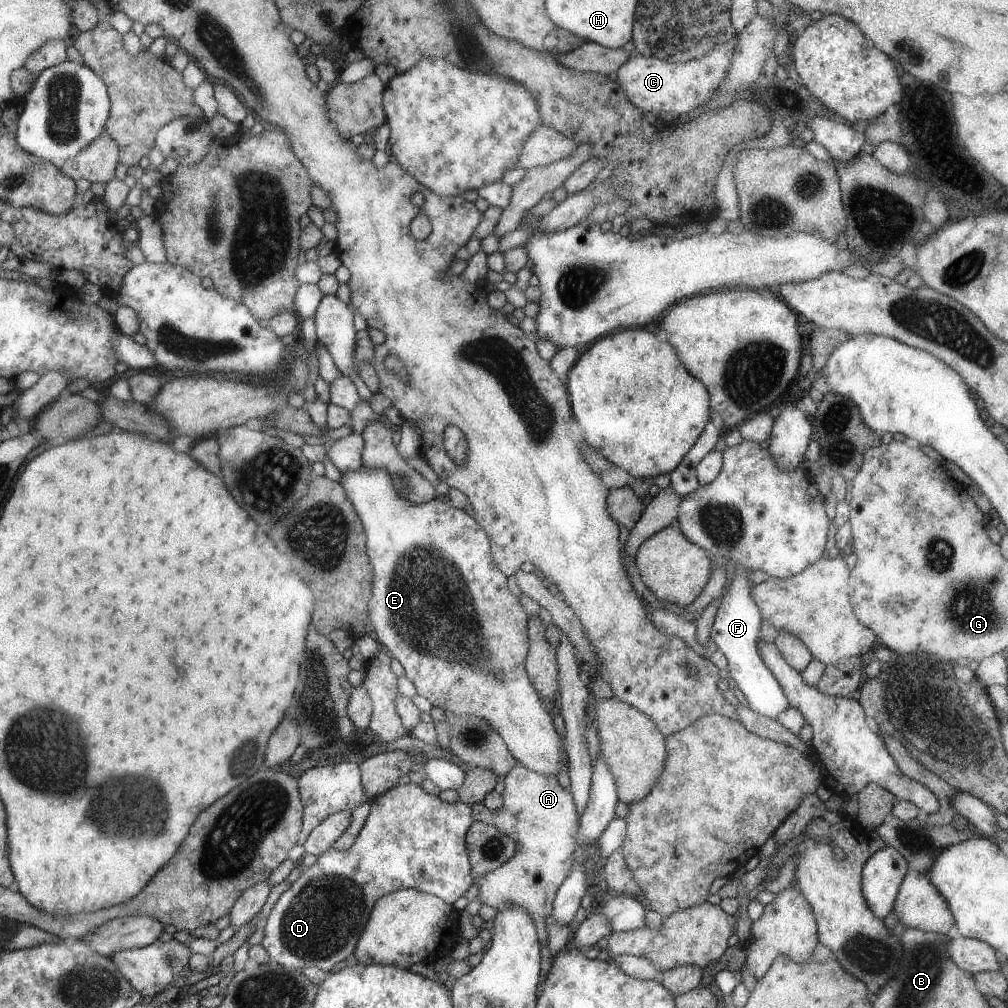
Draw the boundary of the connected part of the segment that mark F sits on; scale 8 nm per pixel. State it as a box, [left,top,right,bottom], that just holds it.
[711,569,790,721]

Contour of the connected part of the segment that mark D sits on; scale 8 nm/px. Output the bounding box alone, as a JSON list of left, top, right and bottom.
[261,783,474,973]

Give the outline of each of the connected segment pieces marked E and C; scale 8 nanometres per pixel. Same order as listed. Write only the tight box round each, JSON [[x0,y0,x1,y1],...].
[[340,468,564,776],[617,37,736,115]]

